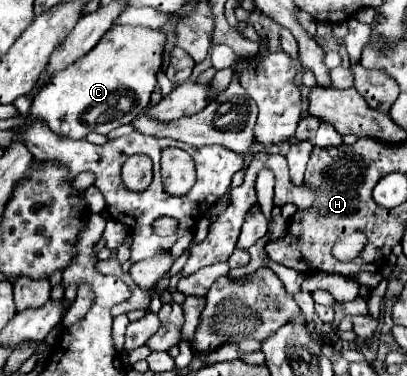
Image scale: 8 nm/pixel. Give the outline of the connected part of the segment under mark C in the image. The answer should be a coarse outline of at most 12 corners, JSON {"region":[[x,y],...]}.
{"region":[[113,26],[33,98],[59,136],[131,124],[165,34]]}

